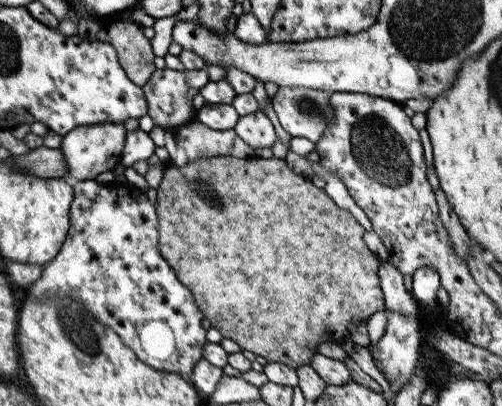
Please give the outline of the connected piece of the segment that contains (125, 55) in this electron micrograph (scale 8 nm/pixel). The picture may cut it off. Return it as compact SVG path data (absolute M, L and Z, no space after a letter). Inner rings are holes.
M115 19L109 21L109 25L106 25L109 43L116 50L119 63L125 70L127 77L141 88L149 81L151 74L157 69L155 64L153 64L155 55L153 54L151 41L146 39L145 34L143 34L143 28L127 19Z

